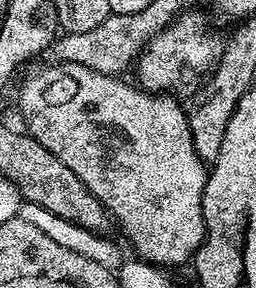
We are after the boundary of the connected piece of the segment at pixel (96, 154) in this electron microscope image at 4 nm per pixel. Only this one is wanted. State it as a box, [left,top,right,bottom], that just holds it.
[21,61,207,267]

